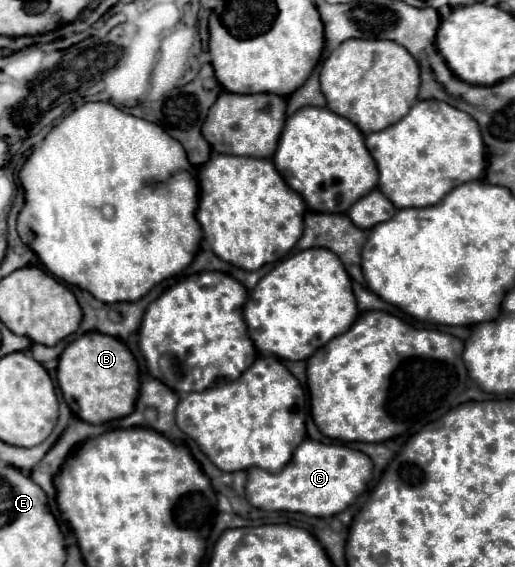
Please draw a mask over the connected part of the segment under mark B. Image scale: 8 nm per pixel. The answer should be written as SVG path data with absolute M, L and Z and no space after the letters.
M86 333L72 341L60 355L56 379L62 389L64 401L82 421L100 425L112 419L126 417L134 411L138 397L138 365L126 345L110 335Z

